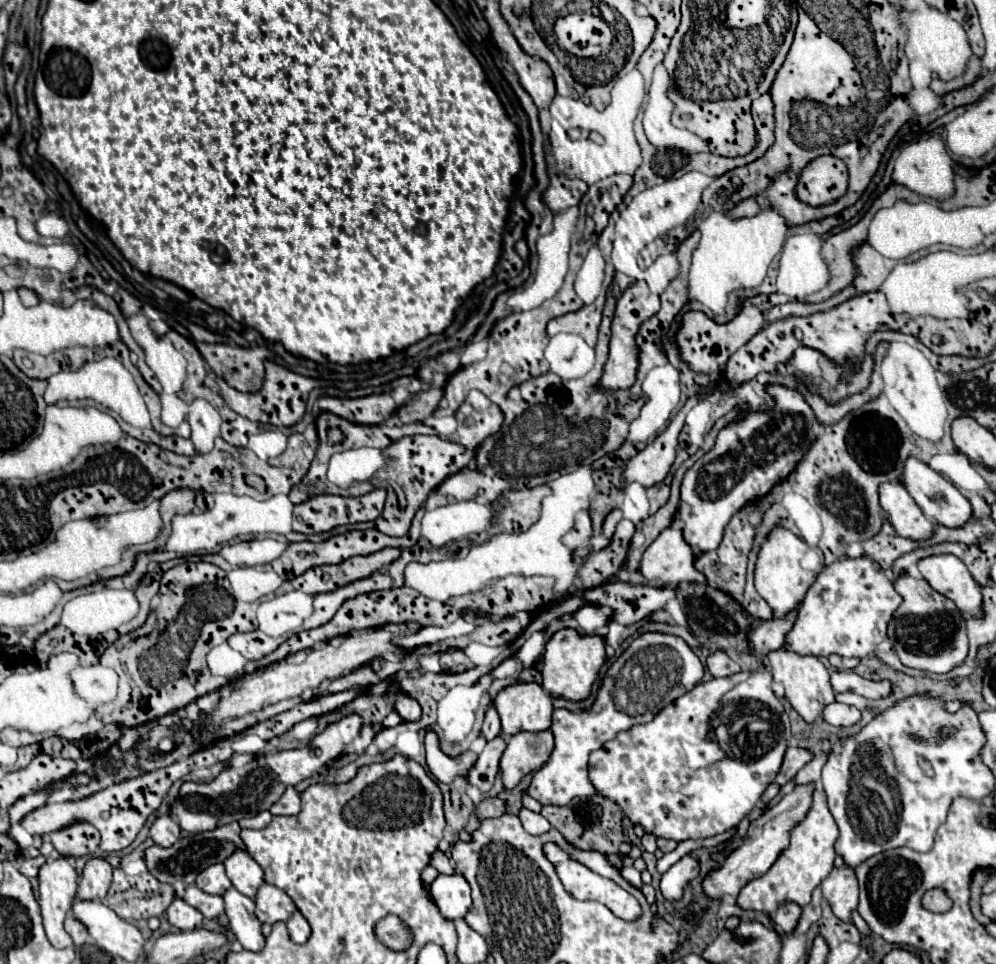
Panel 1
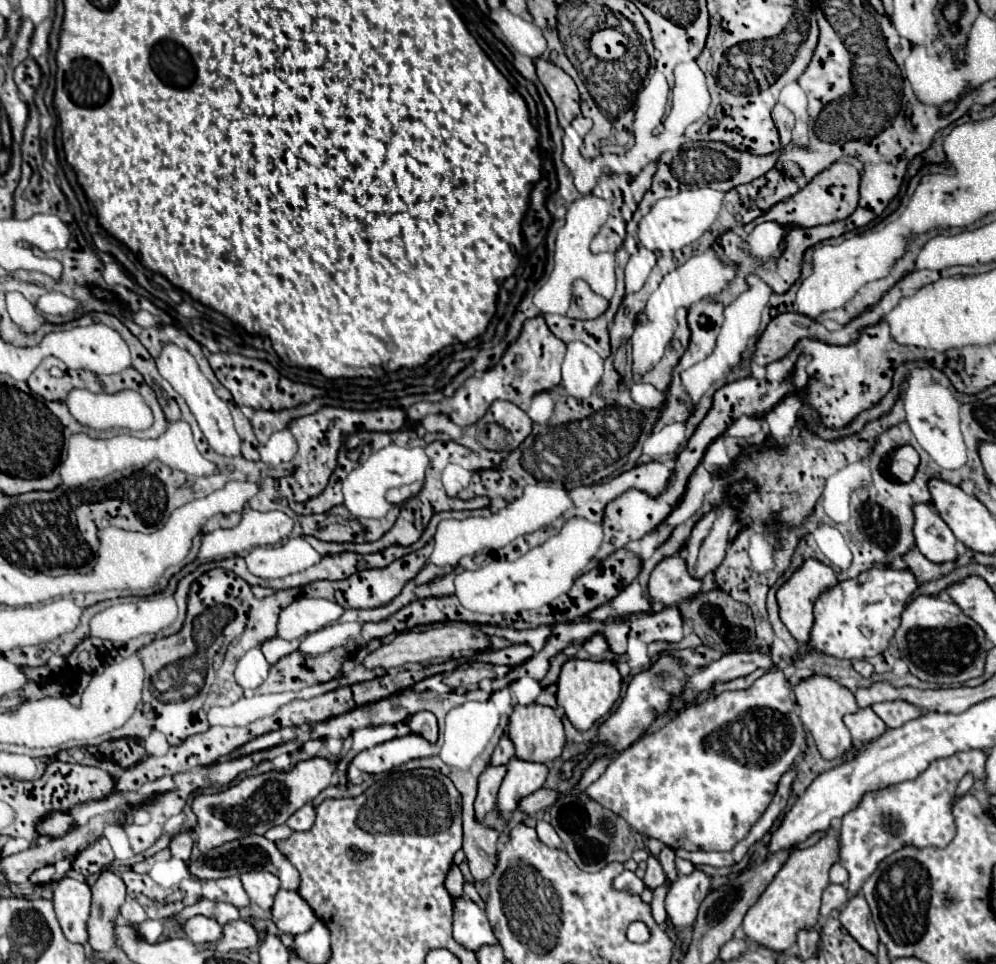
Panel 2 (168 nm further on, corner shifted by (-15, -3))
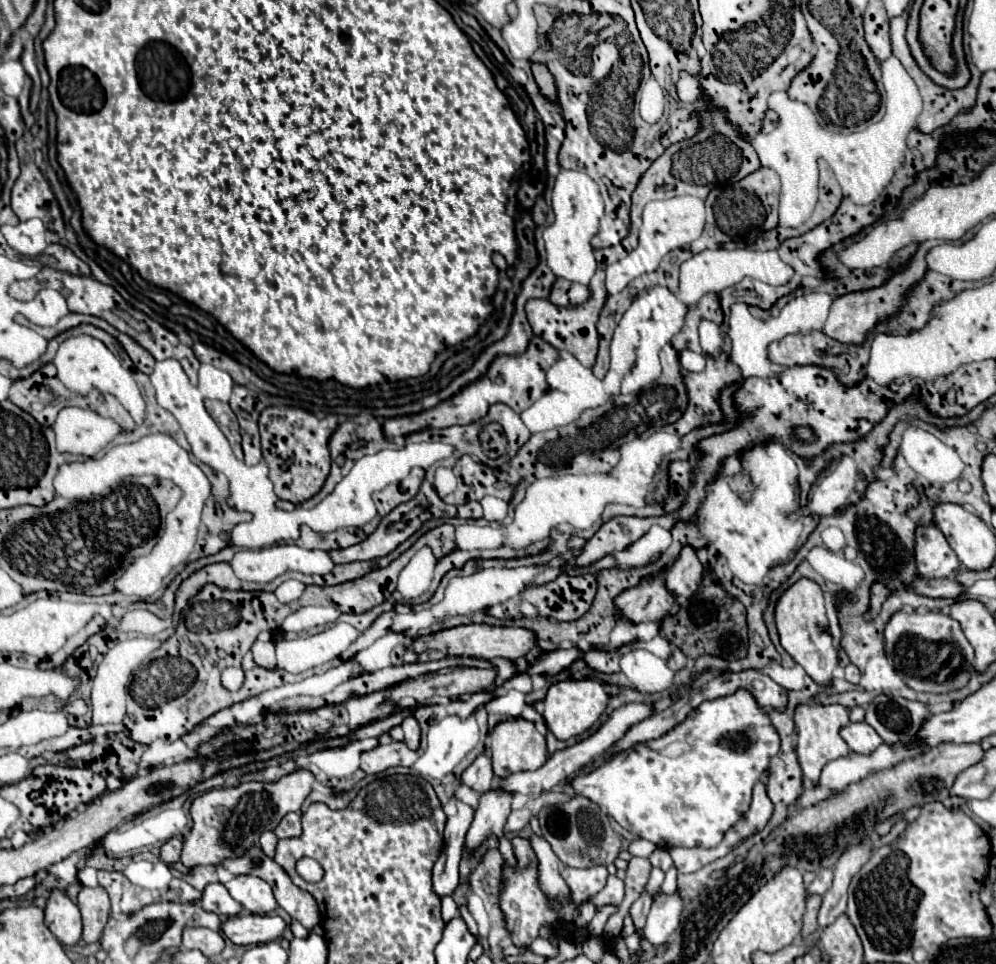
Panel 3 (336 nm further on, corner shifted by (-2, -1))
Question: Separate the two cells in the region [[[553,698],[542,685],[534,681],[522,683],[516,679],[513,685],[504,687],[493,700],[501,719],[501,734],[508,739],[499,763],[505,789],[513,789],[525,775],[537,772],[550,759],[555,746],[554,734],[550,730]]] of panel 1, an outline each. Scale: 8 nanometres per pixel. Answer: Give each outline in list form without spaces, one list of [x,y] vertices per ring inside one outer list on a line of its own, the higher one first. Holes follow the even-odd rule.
[[[514,681],[514,684],[504,687],[493,700],[496,712],[501,719],[501,734],[507,739],[519,733],[520,731],[545,731],[551,726],[551,717],[553,715],[553,698],[547,689],[542,685],[538,685],[534,681],[522,683],[522,681]]]
[[[550,728],[537,732],[520,731],[510,736],[499,763],[503,787],[513,789],[525,775],[537,772],[550,759],[554,746]]]

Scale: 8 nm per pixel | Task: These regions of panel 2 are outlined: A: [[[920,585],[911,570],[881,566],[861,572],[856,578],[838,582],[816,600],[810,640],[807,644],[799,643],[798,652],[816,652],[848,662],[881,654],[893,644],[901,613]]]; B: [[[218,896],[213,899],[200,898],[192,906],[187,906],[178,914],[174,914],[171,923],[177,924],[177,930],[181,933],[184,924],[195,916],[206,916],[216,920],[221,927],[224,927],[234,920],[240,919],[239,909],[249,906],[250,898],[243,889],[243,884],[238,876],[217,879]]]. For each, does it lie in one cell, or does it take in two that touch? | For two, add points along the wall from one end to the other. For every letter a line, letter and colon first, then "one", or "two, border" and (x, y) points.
A: one
B: two, border (213, 900), (230, 903), (238, 909)

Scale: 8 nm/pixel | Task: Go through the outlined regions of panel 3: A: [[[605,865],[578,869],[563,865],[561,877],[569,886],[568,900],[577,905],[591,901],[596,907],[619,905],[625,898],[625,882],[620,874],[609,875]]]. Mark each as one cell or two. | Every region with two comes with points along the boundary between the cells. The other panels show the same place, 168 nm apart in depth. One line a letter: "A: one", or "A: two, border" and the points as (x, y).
A: two, border (608, 874), (602, 889), (591, 900)

